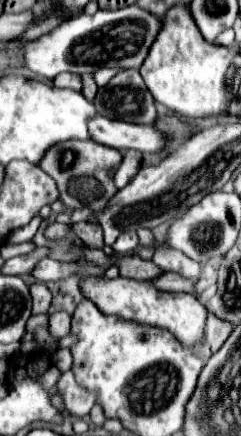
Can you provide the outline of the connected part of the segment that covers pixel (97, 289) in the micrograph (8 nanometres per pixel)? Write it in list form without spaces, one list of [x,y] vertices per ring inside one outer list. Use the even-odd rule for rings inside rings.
[[[88,277],[80,281],[80,289],[104,315],[116,315],[124,321],[140,321],[142,325],[152,325],[170,331],[186,349],[194,349],[196,343],[204,339],[206,307],[192,293],[164,293],[156,291],[146,281],[132,281],[124,277],[116,279],[96,279]]]

